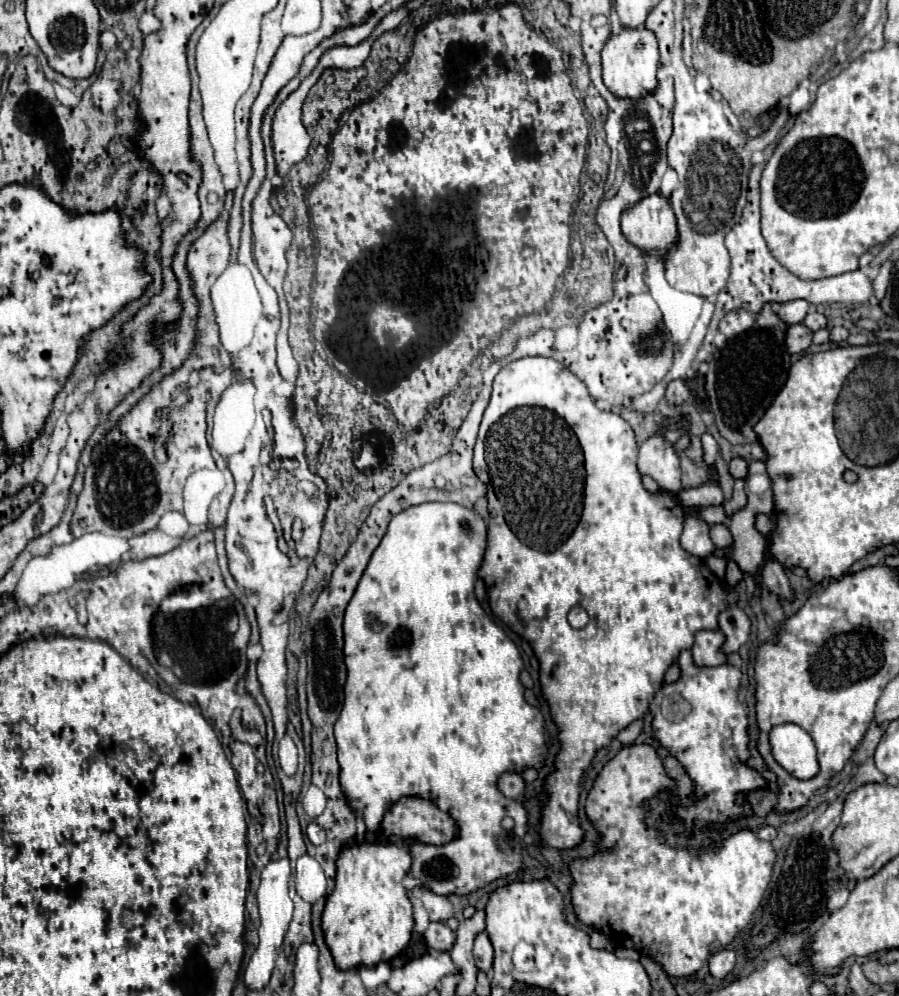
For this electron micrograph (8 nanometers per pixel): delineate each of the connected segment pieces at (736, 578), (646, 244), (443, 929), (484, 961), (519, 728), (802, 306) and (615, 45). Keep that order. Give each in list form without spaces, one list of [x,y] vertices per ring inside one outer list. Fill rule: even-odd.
[[[728,562],[728,566],[726,566],[726,582],[730,586],[736,586],[740,580],[742,580],[742,572],[740,572],[738,564],[736,562]]]
[[[660,194],[642,198],[622,214],[622,234],[632,246],[644,252],[656,252],[664,260],[678,240],[672,206]]]
[[[432,922],[430,928],[424,932],[424,940],[430,948],[438,952],[450,952],[452,944],[456,940],[456,932],[452,932],[446,924],[442,922]]]
[[[486,932],[478,934],[476,940],[474,940],[474,960],[476,960],[478,970],[482,970],[482,972],[486,972],[486,974],[492,970],[494,950],[492,950],[492,944],[490,944]]]
[[[428,502],[428,504],[410,506],[390,520],[386,534],[384,534],[382,542],[378,544],[376,552],[372,554],[372,558],[358,582],[358,588],[344,612],[344,662],[348,668],[348,678],[346,678],[346,686],[344,686],[344,694],[346,694],[344,708],[340,712],[340,718],[334,724],[334,737],[338,744],[338,762],[340,762],[340,786],[342,786],[342,792],[348,800],[348,804],[352,804],[352,810],[362,814],[368,834],[378,834],[384,814],[402,796],[420,796],[424,800],[432,800],[442,812],[448,812],[452,816],[452,820],[456,822],[456,828],[458,828],[458,838],[454,838],[452,842],[442,844],[442,846],[432,846],[432,844],[412,840],[408,844],[410,854],[412,854],[410,876],[422,880],[422,886],[438,896],[450,896],[450,894],[466,896],[502,876],[508,876],[508,874],[520,870],[522,852],[519,848],[524,834],[528,832],[528,812],[520,802],[506,798],[498,790],[498,778],[504,772],[524,772],[526,768],[542,768],[546,762],[544,752],[548,754],[548,748],[550,748],[548,734],[544,732],[542,712],[524,700],[524,686],[520,682],[520,670],[522,670],[524,662],[518,654],[518,648],[504,634],[504,630],[490,620],[490,616],[484,612],[484,608],[476,600],[474,582],[478,580],[478,570],[482,566],[484,552],[486,552],[486,526],[484,526],[482,518],[476,516],[474,510],[452,504],[452,502],[448,502],[448,504],[442,504],[442,502],[430,504]],[[504,816],[510,816],[515,823],[511,829],[512,854],[498,852],[497,841],[507,833],[502,827]]]
[[[790,300],[790,302],[784,302],[784,304],[778,304],[778,316],[786,324],[798,324],[798,322],[804,320],[810,306],[812,304],[808,304],[806,300]]]
[[[624,28],[618,36],[610,36],[602,50],[602,68],[604,68],[604,84],[616,98],[640,100],[648,92],[656,90],[656,72],[660,66],[660,54],[654,32],[646,28]]]

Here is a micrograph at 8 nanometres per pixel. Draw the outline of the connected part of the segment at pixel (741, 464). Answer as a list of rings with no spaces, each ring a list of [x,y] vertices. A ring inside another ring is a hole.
[[[734,458],[730,462],[730,474],[734,478],[746,478],[746,474],[748,474],[748,462],[742,460],[742,458]]]

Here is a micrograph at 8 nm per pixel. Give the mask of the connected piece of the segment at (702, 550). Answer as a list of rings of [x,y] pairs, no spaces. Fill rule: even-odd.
[[[698,512],[686,514],[680,544],[688,554],[702,560],[714,552],[714,544],[710,540],[710,526],[700,518]]]

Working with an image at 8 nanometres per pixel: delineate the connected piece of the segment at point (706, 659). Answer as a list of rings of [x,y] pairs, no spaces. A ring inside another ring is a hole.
[[[700,630],[694,636],[694,646],[692,646],[692,656],[698,666],[720,666],[726,664],[726,652],[722,650],[724,646],[724,634],[720,630]]]

